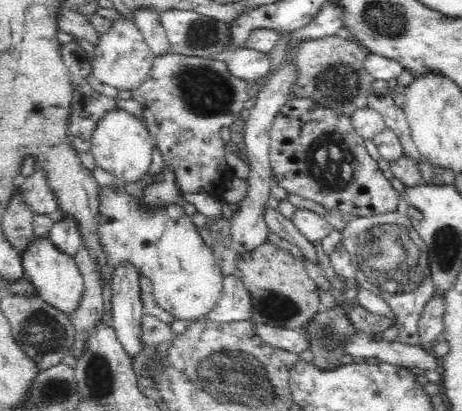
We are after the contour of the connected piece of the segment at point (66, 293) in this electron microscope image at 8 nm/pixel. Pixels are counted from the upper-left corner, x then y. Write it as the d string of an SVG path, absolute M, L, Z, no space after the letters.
M34 237L32 245L21 254L24 276L35 285L40 298L53 305L56 310L70 317L78 310L84 291L84 278L73 257L60 251L50 240L50 237Z

